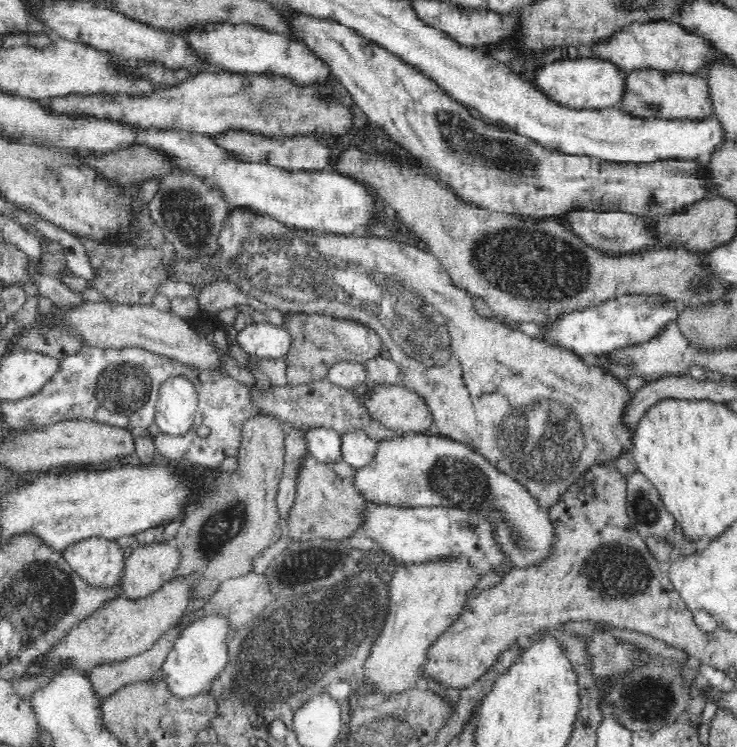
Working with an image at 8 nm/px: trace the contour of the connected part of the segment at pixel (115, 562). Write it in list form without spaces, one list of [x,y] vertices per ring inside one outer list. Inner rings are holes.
[[[84,539],[68,546],[62,554],[74,572],[92,585],[109,587],[120,582],[124,573],[124,552],[114,540]]]

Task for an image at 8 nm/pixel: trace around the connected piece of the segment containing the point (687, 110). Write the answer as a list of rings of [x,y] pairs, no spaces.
[[[640,68],[625,72],[625,89],[618,107],[634,118],[703,119],[713,116],[713,109],[704,77],[697,73],[666,72],[656,68]]]

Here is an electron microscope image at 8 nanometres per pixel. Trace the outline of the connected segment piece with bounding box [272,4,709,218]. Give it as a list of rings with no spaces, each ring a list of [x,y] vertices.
[[[272,5],[285,18],[291,36],[325,62],[335,82],[368,116],[370,127],[381,130],[393,144],[411,155],[418,165],[452,187],[464,201],[488,210],[536,217],[559,217],[571,211],[588,210],[624,212],[646,218],[673,213],[698,199],[709,197],[703,182],[702,164],[698,161],[672,159],[635,164],[564,154],[558,149],[550,149],[532,138],[481,118],[452,98],[434,79],[426,77],[426,74],[386,47],[360,35],[354,27],[346,26],[336,19],[306,14],[290,6]]]

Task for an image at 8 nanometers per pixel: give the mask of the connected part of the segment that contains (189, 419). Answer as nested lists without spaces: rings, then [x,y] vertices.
[[[186,377],[167,378],[159,388],[154,419],[161,434],[182,436],[192,428],[197,412],[195,385]]]

